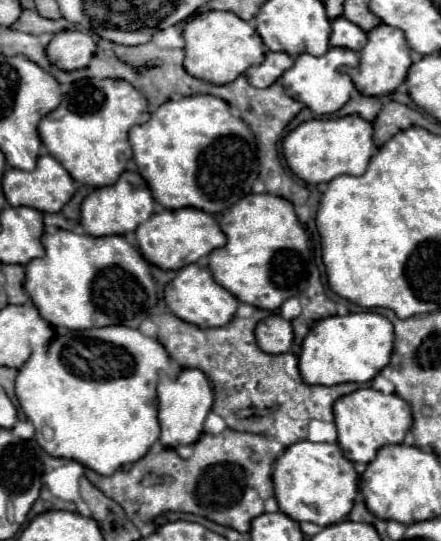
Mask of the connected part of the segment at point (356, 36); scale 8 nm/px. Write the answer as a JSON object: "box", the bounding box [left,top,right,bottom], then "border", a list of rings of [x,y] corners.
{"box":[330,16,366,50],"border":[[[338,16],[332,20],[332,34],[330,34],[330,44],[332,46],[342,46],[350,50],[362,50],[366,44],[366,32],[346,20],[344,16]]]}

